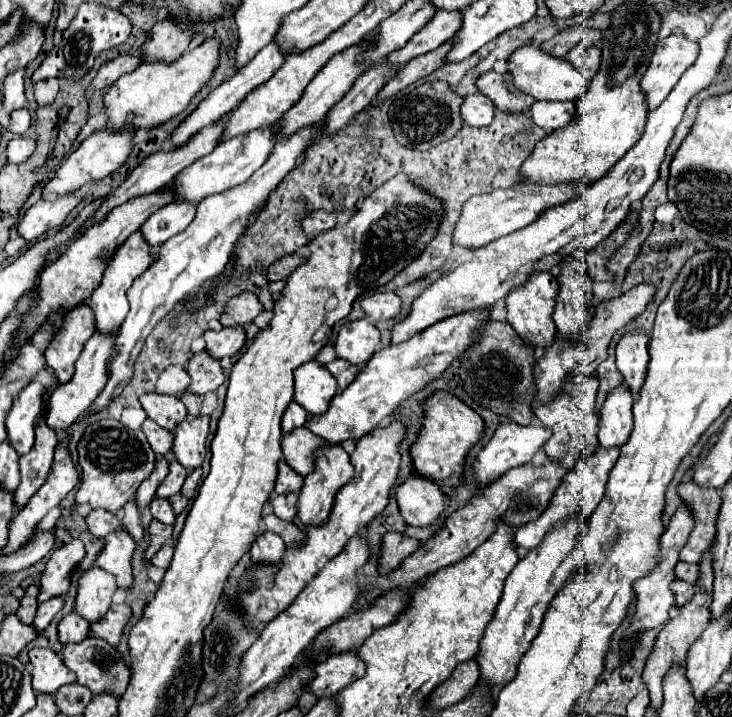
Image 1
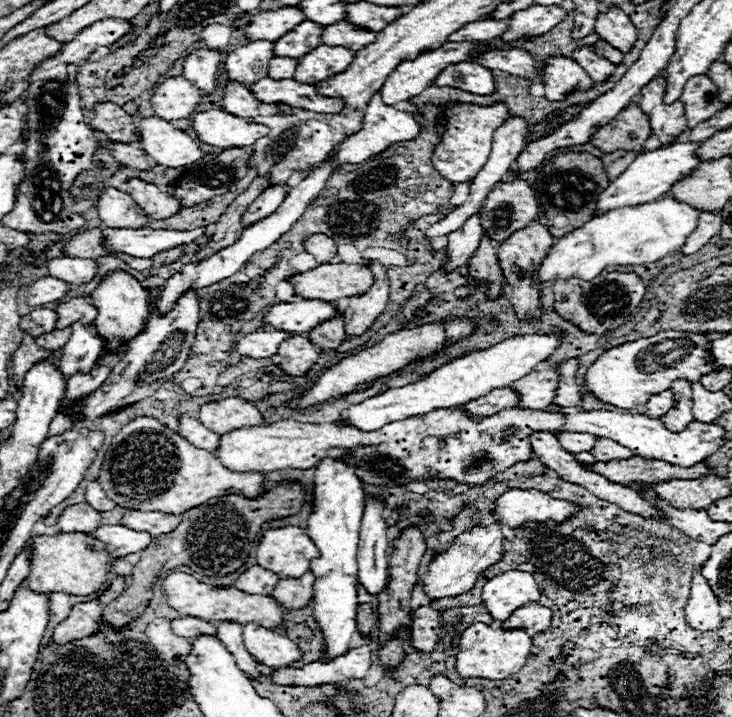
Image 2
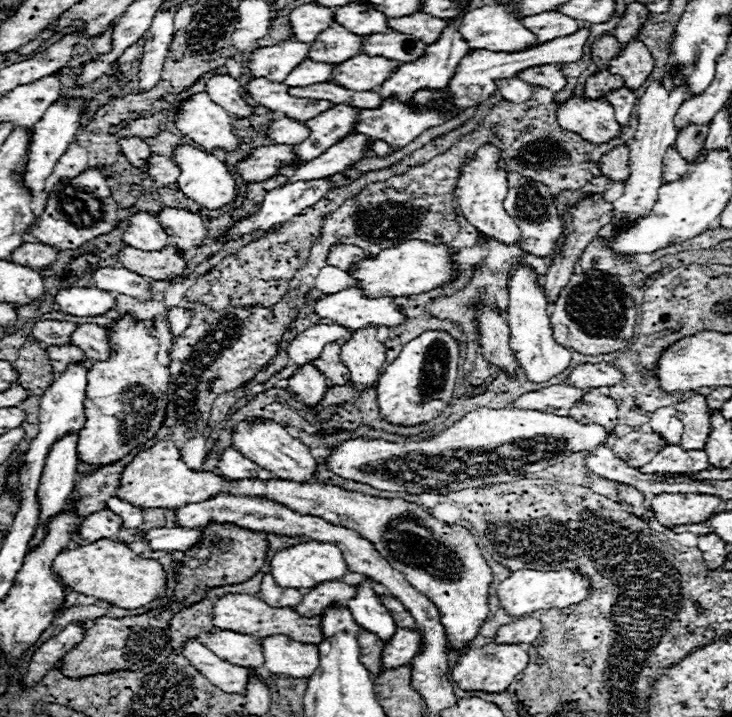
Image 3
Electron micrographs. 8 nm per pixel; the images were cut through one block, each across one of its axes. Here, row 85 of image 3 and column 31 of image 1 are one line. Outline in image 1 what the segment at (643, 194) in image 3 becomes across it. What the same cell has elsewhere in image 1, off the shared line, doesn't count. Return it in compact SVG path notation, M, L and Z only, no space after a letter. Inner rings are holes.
M32 648L30 650L30 664L32 664L32 688L36 694L52 694L58 692L64 684L74 684L76 676L70 672L60 654L50 648Z

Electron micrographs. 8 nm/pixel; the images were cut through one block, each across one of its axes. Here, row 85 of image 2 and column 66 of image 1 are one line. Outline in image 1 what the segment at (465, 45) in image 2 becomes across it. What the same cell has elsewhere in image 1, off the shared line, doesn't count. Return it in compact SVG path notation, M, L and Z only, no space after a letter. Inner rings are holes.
M96 332L86 342L84 352L80 354L80 358L76 362L76 374L72 376L72 380L66 384L60 384L50 394L50 410L46 416L46 424L50 424L50 428L54 432L60 432L60 434L66 432L78 420L78 416L84 414L90 408L90 404L96 400L96 396L102 392L102 388L106 384L106 376L108 376L108 360L110 360L110 354L114 352L114 338L116 338L116 334L102 336Z

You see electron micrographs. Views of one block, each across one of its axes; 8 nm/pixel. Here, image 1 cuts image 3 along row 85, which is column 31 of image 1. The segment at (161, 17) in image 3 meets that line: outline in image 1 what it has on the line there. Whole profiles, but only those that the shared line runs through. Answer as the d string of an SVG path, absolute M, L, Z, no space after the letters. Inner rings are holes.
M16 136L16 138L8 144L8 148L6 148L8 162L20 164L20 162L28 160L28 158L34 154L34 148L36 148L36 140L30 140L30 138L24 138L24 136Z

